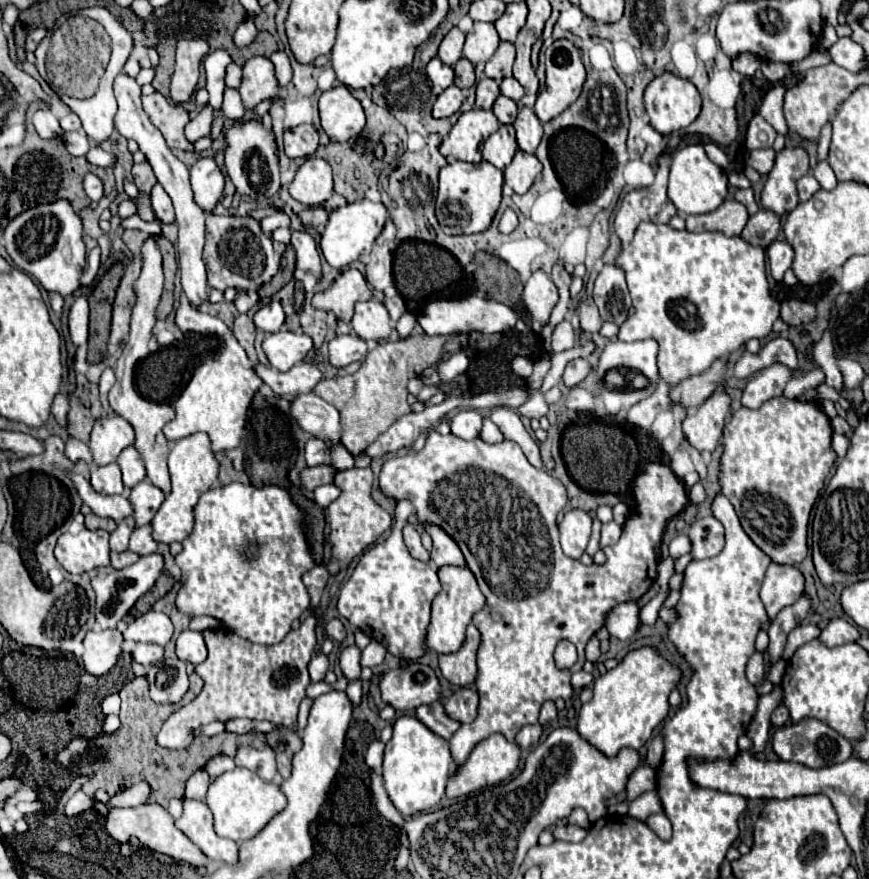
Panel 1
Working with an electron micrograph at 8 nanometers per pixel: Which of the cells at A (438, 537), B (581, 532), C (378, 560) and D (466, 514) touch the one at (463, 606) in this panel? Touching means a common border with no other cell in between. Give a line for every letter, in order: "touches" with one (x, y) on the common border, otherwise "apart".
A: touches (452, 565)
B: apart
C: touches (430, 608)
D: touches (479, 588)

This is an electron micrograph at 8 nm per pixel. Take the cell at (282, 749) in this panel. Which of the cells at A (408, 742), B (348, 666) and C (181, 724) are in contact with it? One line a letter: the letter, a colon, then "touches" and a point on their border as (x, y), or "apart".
A: apart
B: apart
C: touches (287, 726)

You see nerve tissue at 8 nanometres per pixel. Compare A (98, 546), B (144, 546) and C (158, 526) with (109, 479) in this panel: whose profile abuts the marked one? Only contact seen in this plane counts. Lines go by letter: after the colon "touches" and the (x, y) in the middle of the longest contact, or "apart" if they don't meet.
A: apart
B: apart
C: apart

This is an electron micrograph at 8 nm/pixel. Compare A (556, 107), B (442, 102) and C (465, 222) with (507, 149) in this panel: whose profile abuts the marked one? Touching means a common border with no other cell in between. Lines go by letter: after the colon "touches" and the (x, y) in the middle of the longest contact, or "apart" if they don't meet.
A: apart
B: apart
C: touches (492, 164)

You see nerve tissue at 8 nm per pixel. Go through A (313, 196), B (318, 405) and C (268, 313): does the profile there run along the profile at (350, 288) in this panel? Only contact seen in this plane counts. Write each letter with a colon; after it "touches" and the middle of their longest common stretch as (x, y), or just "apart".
A: apart
B: apart
C: apart

